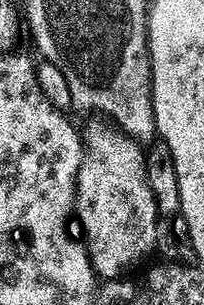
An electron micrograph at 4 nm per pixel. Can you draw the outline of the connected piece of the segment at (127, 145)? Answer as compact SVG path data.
M96 117L100 119L90 119L86 123L86 128L83 126L80 131L82 141L82 164L78 170L78 189L74 196L74 205L76 208L76 223L82 226L81 238L84 240L84 246L87 254L90 255L90 263L94 266L95 276L101 277L103 280L117 279L123 274L125 267L134 267L150 250L154 247L154 242L158 239L158 222L160 216L158 214L158 206L156 205L156 197L152 195L152 189L148 183L146 176L146 153L143 144L138 140L133 139L127 135L121 127L115 125L113 122L107 121L105 118Z

